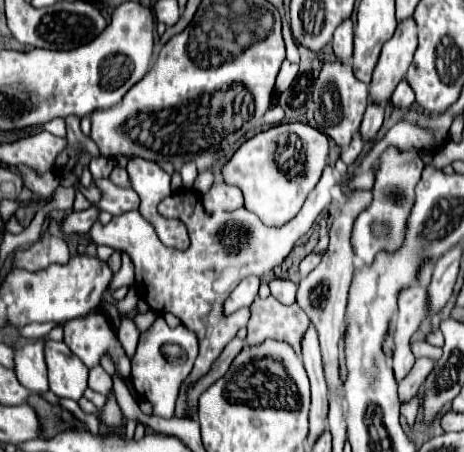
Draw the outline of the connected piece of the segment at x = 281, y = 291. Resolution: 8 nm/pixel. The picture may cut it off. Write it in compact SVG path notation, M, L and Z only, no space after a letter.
M274 279L272 283L270 283L270 291L272 291L272 295L280 301L280 303L294 303L294 295L296 295L296 291L294 291L294 283L290 283L290 281L284 281L284 279Z

